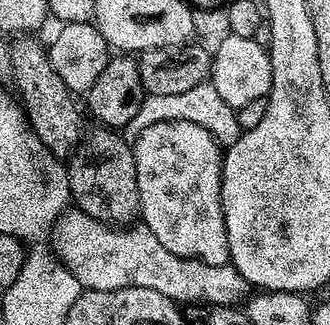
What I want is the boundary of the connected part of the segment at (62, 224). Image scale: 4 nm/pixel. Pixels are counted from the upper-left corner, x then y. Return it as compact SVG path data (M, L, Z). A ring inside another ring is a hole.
M66 209L55 220L48 243L56 258L88 291L143 287L156 289L179 305L206 303L215 307L241 304L248 295L246 279L233 265L217 267L172 253L145 225L111 225L88 217L84 211Z

